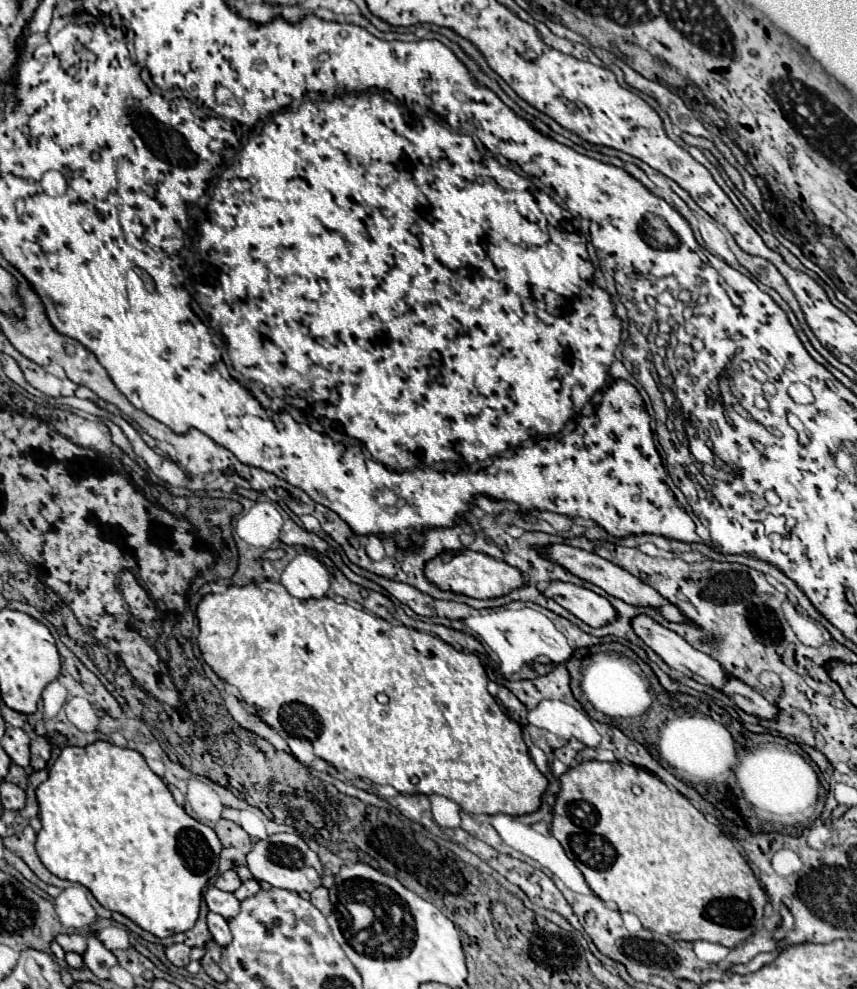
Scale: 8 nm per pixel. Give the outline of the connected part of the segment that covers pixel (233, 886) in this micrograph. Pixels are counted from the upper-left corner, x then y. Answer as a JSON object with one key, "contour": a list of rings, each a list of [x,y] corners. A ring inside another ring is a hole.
{"contour":[[[224,871],[218,879],[216,879],[216,883],[214,883],[218,889],[222,889],[222,891],[230,891],[230,893],[234,893],[240,885],[242,885],[242,881],[240,881],[240,877],[236,875],[236,871]]]}

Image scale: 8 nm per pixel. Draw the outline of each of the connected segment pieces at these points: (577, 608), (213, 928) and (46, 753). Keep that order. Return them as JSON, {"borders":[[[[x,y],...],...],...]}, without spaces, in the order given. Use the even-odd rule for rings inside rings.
{"borders":[[[[548,583],[542,595],[548,599],[554,599],[558,605],[568,609],[572,615],[576,615],[590,627],[602,627],[618,615],[616,609],[604,597],[580,585]]],[[[208,913],[208,929],[214,937],[214,941],[220,945],[220,947],[226,947],[230,941],[232,941],[232,933],[228,929],[228,921],[218,915],[218,913]]],[[[36,735],[30,743],[30,751],[32,751],[32,761],[30,761],[30,767],[34,771],[38,769],[44,769],[48,765],[48,759],[52,755],[52,743],[50,743],[50,737],[48,735]]]]}

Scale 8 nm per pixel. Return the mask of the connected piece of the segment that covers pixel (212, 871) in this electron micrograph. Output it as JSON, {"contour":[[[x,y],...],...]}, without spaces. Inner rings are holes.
{"contour":[[[96,741],[86,747],[64,747],[60,757],[54,761],[54,765],[50,769],[48,779],[36,789],[36,797],[38,797],[40,821],[42,821],[42,829],[38,831],[38,839],[36,839],[36,851],[50,873],[54,873],[60,879],[68,879],[68,881],[88,887],[102,907],[106,907],[110,911],[120,911],[122,915],[130,917],[134,923],[138,923],[142,929],[150,931],[156,937],[170,937],[174,933],[182,933],[182,931],[188,931],[194,927],[194,923],[198,919],[198,911],[200,911],[202,889],[208,883],[208,879],[218,873],[218,857],[222,851],[220,839],[216,839],[216,831],[212,831],[210,825],[204,825],[204,823],[192,819],[184,811],[184,807],[176,805],[168,785],[162,781],[162,777],[158,777],[146,765],[144,757],[138,751],[124,749],[124,747],[112,745],[108,741]]]}

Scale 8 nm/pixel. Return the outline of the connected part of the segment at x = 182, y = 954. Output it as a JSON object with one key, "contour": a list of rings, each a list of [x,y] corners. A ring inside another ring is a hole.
{"contour":[[[176,943],[166,947],[166,957],[176,965],[176,967],[186,967],[190,963],[190,947],[184,943]]]}

